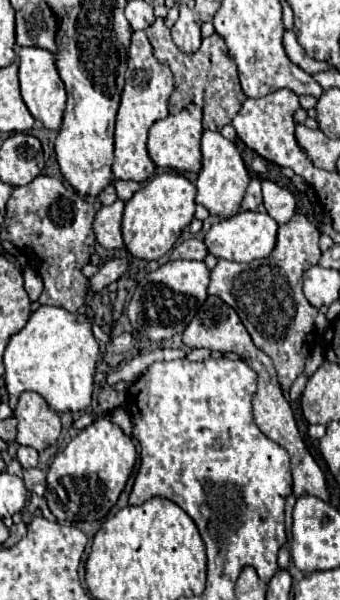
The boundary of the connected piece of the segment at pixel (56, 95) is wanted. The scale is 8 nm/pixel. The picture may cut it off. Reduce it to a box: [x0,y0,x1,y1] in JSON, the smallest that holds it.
[18,47,66,129]

